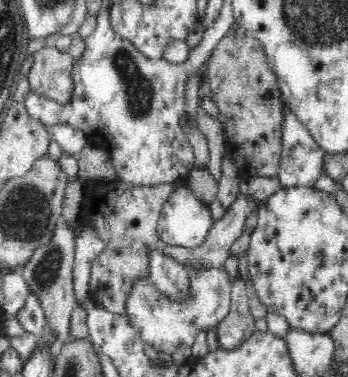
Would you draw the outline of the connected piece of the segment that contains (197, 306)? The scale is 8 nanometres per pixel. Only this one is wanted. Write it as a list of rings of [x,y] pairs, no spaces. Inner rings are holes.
[[[205,259],[187,260],[183,265],[186,267],[186,288],[182,295],[175,298],[166,295],[145,274],[130,279],[130,287],[122,301],[122,311],[141,339],[168,354],[182,345],[191,346],[198,335],[221,322],[230,311],[230,280],[223,266],[214,267],[212,263],[205,263]]]

